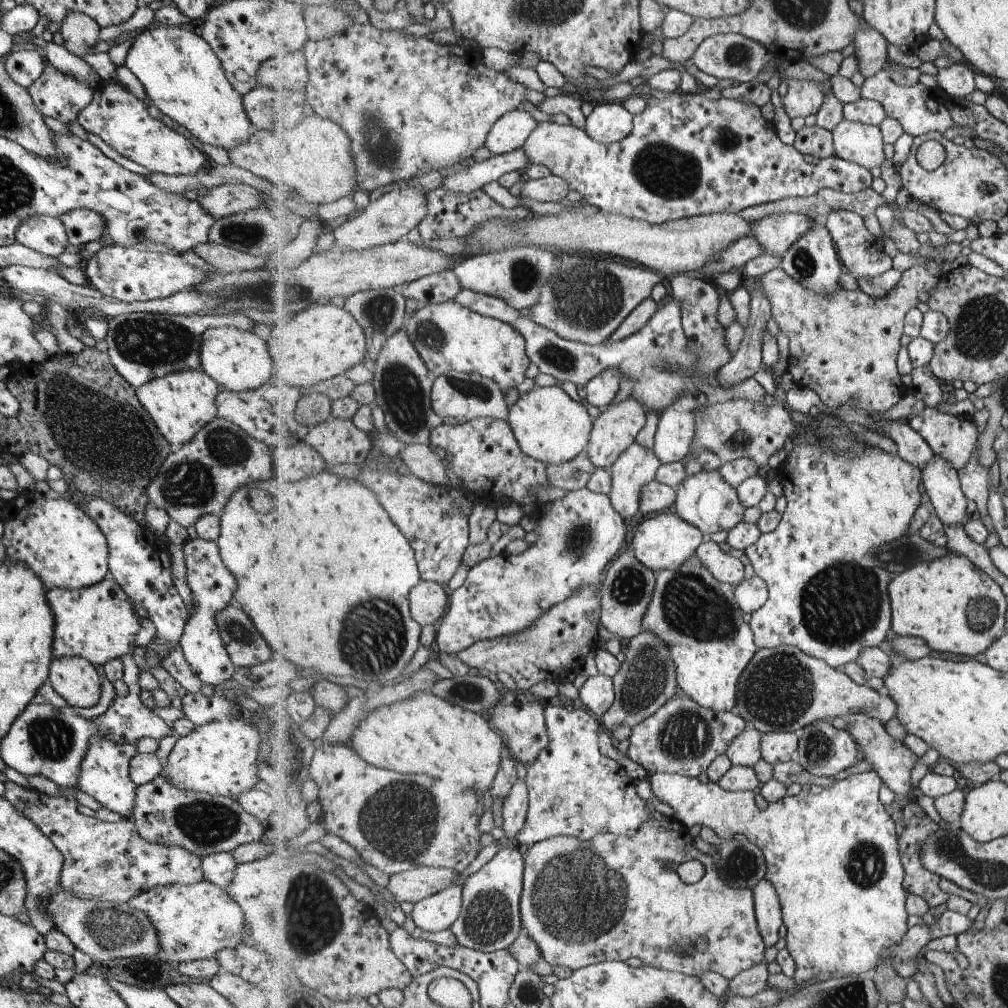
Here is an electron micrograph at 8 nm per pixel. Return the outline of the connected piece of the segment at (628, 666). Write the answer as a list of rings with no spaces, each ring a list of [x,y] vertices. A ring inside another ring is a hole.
[[[644,630],[630,640],[625,653],[626,660],[622,663],[619,674],[613,678],[617,698],[611,710],[602,716],[601,723],[609,730],[617,728],[619,724],[633,728],[643,720],[659,712],[667,702],[671,702],[677,694],[678,671],[677,664],[671,656],[670,646],[661,640],[657,634]]]

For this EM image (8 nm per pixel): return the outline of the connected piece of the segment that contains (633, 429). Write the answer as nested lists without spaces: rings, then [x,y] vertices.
[[[627,398],[619,404],[612,404],[594,420],[594,432],[587,449],[588,458],[593,462],[596,468],[611,470],[615,462],[636,443],[638,435],[647,424],[647,414],[645,406],[635,400]]]

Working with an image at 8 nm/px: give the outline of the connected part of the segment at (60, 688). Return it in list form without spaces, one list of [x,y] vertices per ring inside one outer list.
[[[83,657],[51,659],[47,682],[68,706],[89,708],[99,700],[99,678],[95,667]]]

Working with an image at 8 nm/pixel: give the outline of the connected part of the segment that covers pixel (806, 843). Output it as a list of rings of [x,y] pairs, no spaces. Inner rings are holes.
[[[867,770],[867,772],[841,779],[831,786],[831,788],[823,789],[819,794],[801,791],[796,796],[787,796],[783,800],[779,800],[779,802],[769,804],[765,810],[759,810],[757,808],[755,794],[752,791],[728,791],[719,783],[709,781],[706,784],[702,784],[697,778],[683,776],[683,774],[679,773],[659,772],[650,776],[650,784],[655,797],[673,808],[675,812],[674,818],[682,822],[686,827],[693,828],[693,826],[697,826],[698,824],[702,827],[712,828],[723,840],[730,840],[733,836],[742,834],[763,850],[768,865],[766,880],[769,880],[775,886],[780,897],[784,926],[787,928],[787,935],[785,937],[787,945],[785,948],[789,949],[791,956],[796,962],[795,978],[799,984],[814,982],[815,980],[837,974],[841,974],[842,976],[870,975],[881,964],[885,950],[891,950],[888,957],[894,960],[893,952],[895,952],[898,945],[906,938],[907,931],[910,930],[909,924],[907,924],[907,890],[904,887],[906,869],[903,866],[900,853],[900,844],[896,831],[897,824],[895,824],[895,820],[893,820],[891,814],[887,812],[885,804],[881,804],[881,800],[879,800],[879,792],[881,792],[881,786],[884,785],[884,781],[877,770]]]

